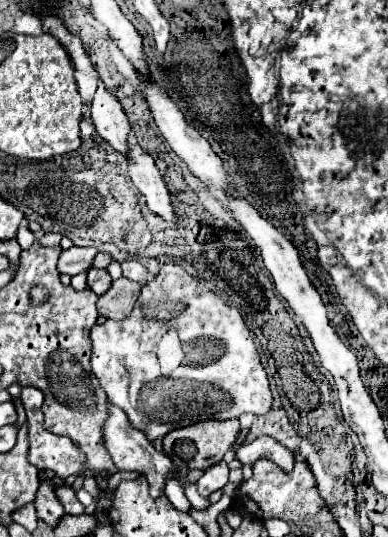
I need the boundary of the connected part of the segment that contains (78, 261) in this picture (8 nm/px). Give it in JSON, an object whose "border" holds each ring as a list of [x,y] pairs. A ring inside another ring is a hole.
{"border":[[[79,246],[63,250],[59,256],[57,268],[61,274],[69,274],[69,276],[75,276],[79,272],[87,272],[91,268],[97,252],[99,252],[97,248],[79,248]]]}

